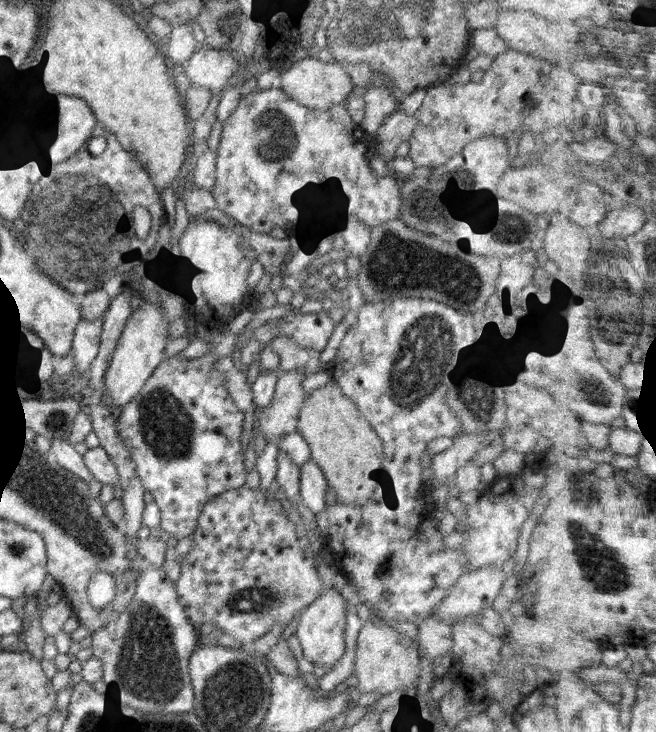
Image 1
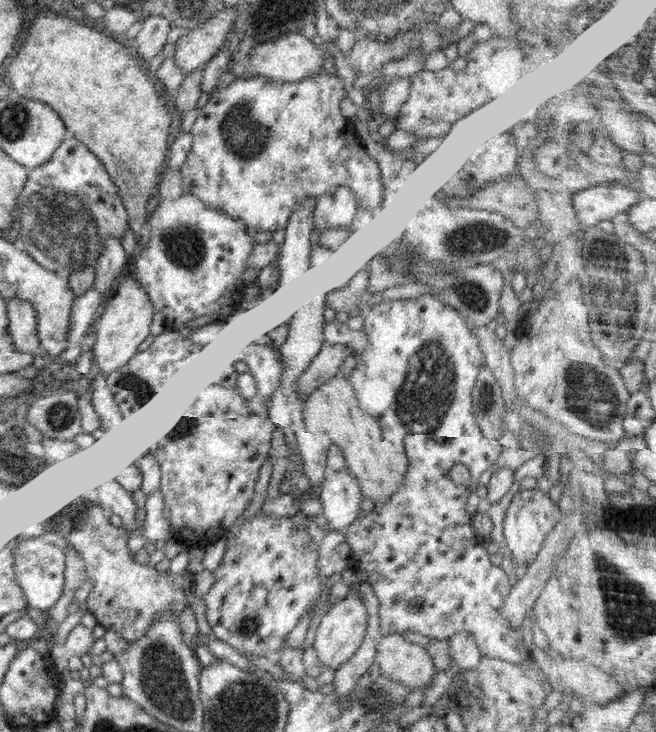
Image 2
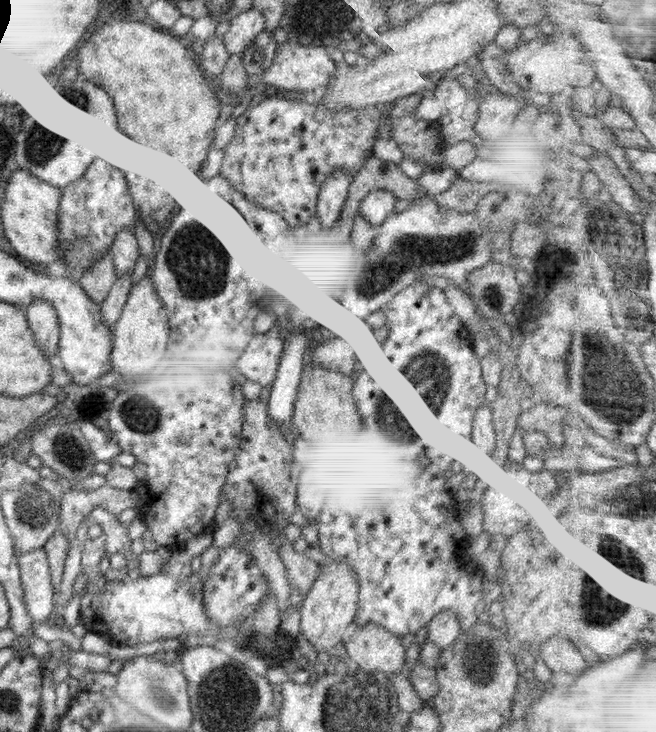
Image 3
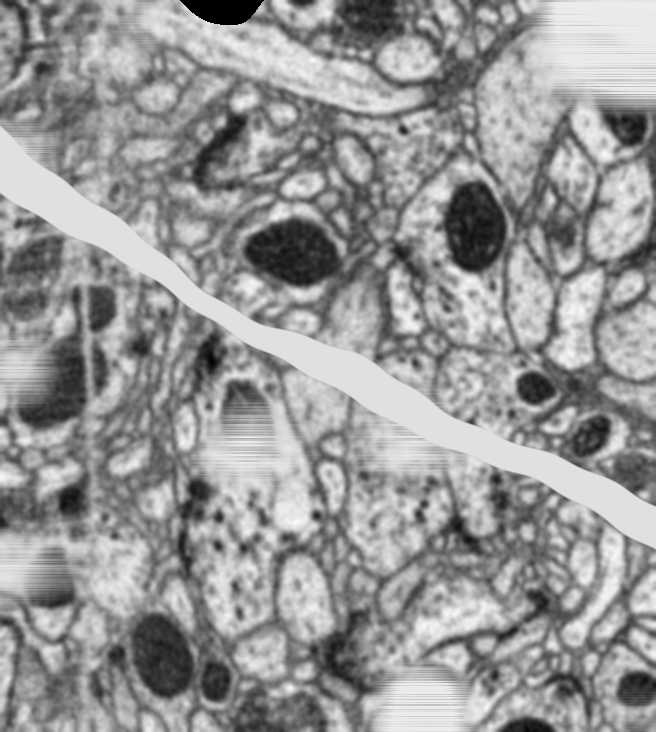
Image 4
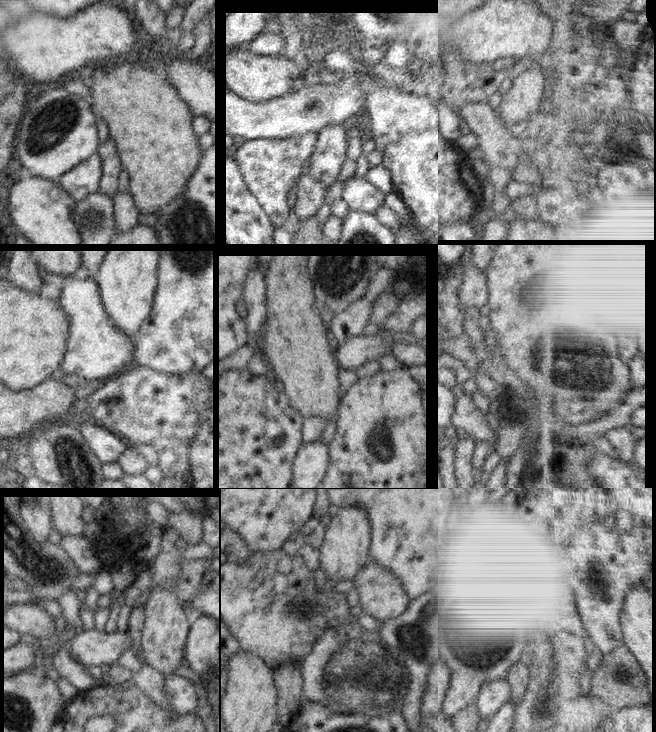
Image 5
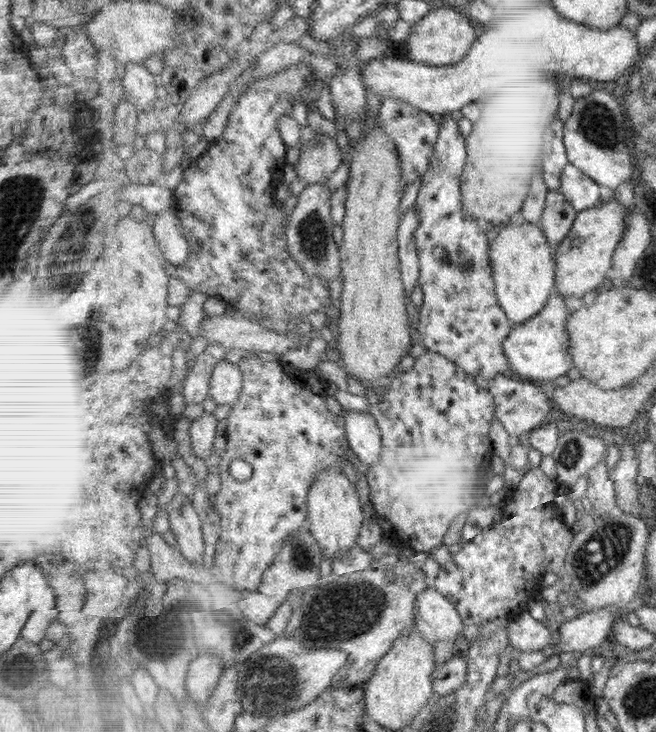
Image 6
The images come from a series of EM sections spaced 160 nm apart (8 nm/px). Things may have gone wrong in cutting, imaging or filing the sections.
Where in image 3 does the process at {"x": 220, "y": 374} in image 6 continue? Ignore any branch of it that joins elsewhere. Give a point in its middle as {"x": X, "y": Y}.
{"x": 484, "y": 434}

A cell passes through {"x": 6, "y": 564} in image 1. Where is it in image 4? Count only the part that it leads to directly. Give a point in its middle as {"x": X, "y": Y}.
{"x": 575, "y": 633}

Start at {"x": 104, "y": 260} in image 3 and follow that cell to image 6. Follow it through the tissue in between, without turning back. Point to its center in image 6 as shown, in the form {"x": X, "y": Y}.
{"x": 558, "y": 217}

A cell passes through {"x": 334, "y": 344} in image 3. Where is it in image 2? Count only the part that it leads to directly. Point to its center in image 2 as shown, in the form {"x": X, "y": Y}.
{"x": 333, "y": 355}

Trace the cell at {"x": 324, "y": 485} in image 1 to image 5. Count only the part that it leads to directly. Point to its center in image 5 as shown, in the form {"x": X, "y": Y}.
{"x": 310, "y": 468}

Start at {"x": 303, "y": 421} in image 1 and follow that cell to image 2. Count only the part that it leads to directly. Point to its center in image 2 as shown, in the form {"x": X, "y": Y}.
{"x": 376, "y": 452}

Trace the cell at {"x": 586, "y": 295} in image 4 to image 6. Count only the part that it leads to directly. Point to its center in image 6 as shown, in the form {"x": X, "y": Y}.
{"x": 539, "y": 350}

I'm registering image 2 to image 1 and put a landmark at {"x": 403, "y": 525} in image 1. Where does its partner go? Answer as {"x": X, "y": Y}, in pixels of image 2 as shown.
{"x": 433, "y": 549}

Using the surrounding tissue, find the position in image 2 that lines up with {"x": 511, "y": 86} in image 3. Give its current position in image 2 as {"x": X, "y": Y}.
{"x": 492, "y": 88}

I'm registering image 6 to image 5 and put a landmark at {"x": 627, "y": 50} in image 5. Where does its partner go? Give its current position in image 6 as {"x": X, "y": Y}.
{"x": 45, "y": 60}

